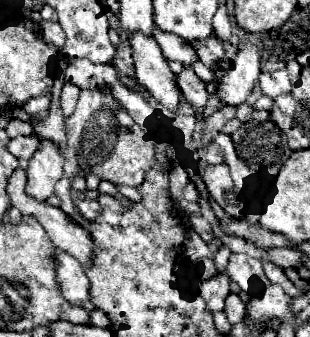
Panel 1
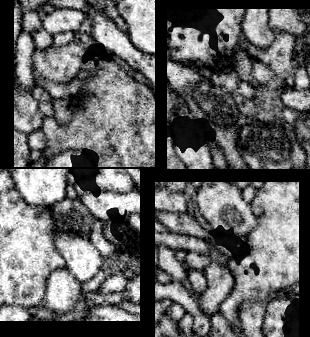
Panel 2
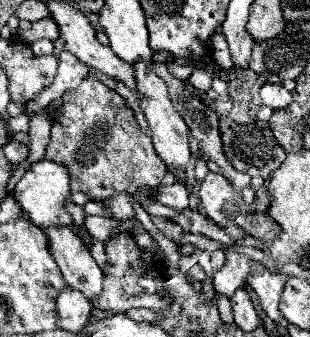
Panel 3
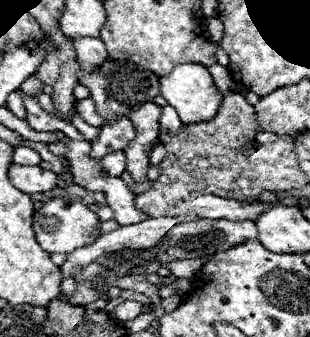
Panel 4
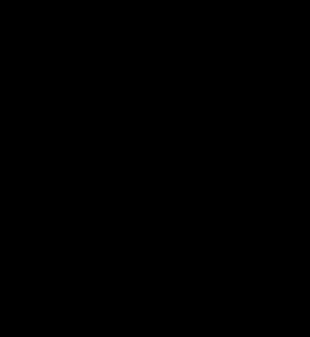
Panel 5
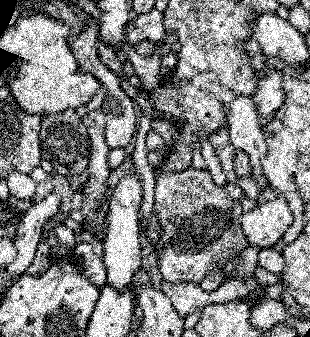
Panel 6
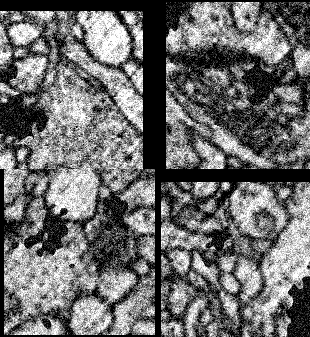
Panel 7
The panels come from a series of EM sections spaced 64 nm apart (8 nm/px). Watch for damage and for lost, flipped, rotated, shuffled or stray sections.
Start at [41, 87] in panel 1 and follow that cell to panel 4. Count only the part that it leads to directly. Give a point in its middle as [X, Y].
[307, 149]

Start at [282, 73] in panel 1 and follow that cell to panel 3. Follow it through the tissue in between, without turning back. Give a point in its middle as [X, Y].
[274, 96]

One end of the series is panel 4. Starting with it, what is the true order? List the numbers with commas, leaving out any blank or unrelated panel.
4, 7, 2, 3, 6, 1

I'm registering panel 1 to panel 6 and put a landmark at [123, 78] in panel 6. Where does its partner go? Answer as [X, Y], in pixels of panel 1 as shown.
[213, 233]

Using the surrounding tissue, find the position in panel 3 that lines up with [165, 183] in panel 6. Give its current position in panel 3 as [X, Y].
[147, 168]

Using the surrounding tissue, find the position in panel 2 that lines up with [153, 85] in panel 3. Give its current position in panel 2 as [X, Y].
[172, 85]

